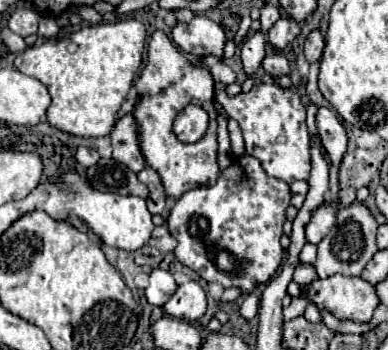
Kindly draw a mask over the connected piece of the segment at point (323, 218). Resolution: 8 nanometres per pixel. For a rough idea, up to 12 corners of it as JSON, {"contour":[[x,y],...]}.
{"contour":[[323,203],[311,217],[305,237],[317,245],[335,223],[335,209]]}

